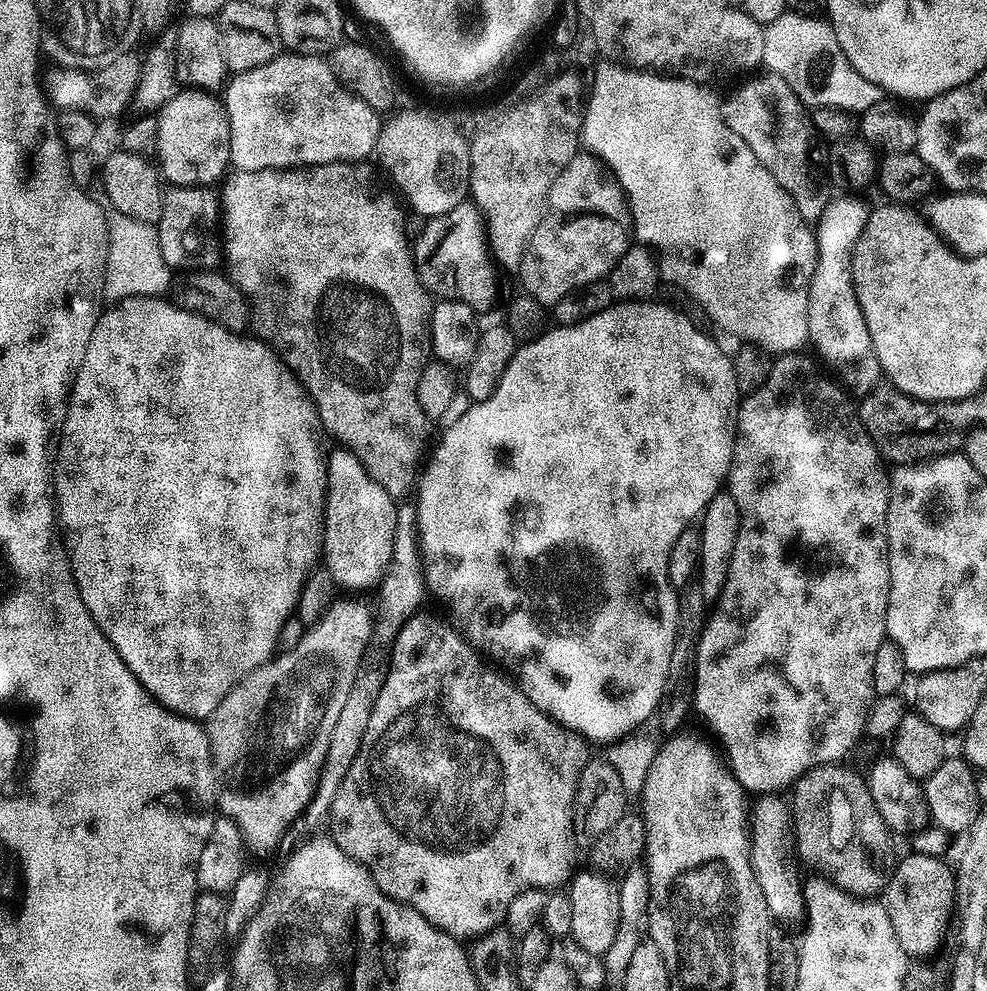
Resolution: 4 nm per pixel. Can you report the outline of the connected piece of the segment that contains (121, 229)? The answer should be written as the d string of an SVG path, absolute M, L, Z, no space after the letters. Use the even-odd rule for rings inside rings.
M115 210L107 213L108 218L108 267L110 276L116 279L124 296L160 298L172 284L174 268L167 264L162 254L160 238L151 227L126 214Z

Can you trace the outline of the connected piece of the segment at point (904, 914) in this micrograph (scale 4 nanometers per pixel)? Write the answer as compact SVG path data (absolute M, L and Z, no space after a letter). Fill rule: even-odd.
M916 852L900 865L895 865L890 882L892 904L890 911L894 928L909 957L932 956L950 936L956 910L956 873L936 856Z

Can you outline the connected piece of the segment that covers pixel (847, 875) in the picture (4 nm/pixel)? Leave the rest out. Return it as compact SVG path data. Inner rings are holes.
M835 763L811 768L791 789L798 848L820 867L817 869L821 873L827 874L853 896L876 898L883 888L885 891L890 876L888 851L892 848L893 833L871 797L867 779L840 767L844 766Z

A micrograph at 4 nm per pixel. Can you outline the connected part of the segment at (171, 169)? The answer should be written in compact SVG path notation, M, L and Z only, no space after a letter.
M180 92L177 94L176 97L173 98L172 101L169 99L167 103L163 105L162 112L164 112L164 120L163 116L162 119L159 121L158 124L158 132L159 135L164 135L164 168L162 164L162 176L165 181L169 185L172 186L179 186L182 188L198 188L203 189L206 184L216 184L219 182L220 179L223 178L224 175L228 172L228 164L229 168L230 165L233 163L232 158L232 131L230 130L230 126L228 125L228 117L222 111L220 112L220 104L218 101L214 100L212 97L207 96L204 92Z

